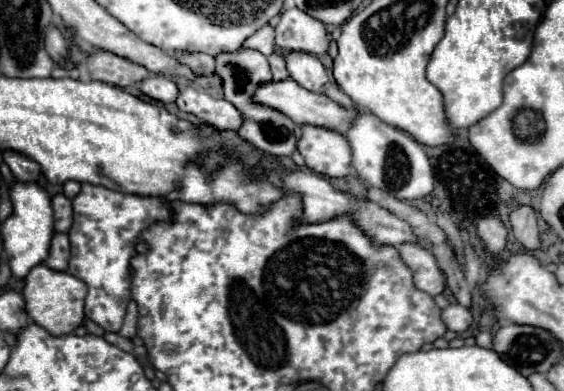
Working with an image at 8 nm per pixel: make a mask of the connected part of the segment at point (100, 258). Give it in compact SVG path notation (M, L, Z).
M81 183L81 191L73 199L73 211L75 221L69 231L71 259L67 273L79 277L89 287L89 293L85 297L87 319L95 321L105 331L119 331L127 303L131 299L129 259L135 253L139 233L155 221L169 219L171 213L157 197L125 195L111 189L99 189L91 183Z

